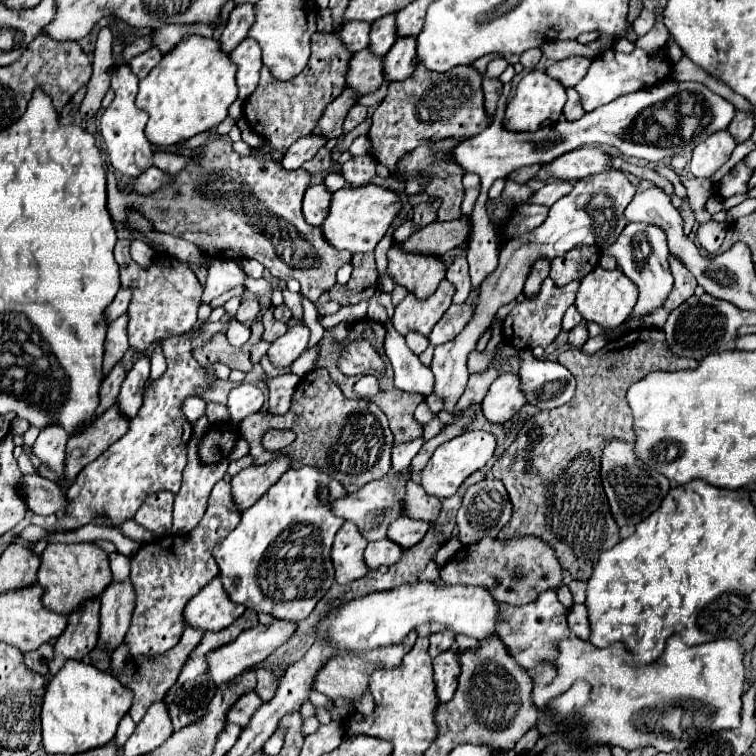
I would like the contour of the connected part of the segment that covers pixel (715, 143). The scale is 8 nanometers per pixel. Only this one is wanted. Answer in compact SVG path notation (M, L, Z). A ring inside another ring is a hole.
M717 131L709 135L693 149L693 157L689 163L691 173L701 179L711 179L729 161L733 149L735 141L729 131Z

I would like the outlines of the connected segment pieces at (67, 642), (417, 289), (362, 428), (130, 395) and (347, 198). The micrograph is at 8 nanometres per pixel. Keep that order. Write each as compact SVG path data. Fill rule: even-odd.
M99 597L89 599L77 611L69 613L63 635L55 641L55 657L49 673L57 673L67 659L83 659L97 643L99 635Z
M397 241L391 245L387 259L387 271L393 275L395 283L405 285L419 299L435 293L439 281L447 273L447 263L443 259L435 259L433 255L407 255L407 251L399 251Z
M313 369L301 383L293 395L291 411L287 415L273 415L269 411L259 411L241 421L241 435L251 445L251 455L255 457L255 465L267 463L277 457L277 451L267 451L261 443L265 431L269 429L291 429L297 433L297 439L283 449L285 455L293 459L293 467L319 467L329 477L341 481L349 493L359 491L373 479L381 479L391 469L391 449L393 435L389 431L389 423L385 413L373 401L349 401L339 385L329 377L327 369ZM369 409L369 423L367 419ZM293 415L299 415L299 421L293 421Z
M141 357L135 361L133 369L127 373L127 379L121 385L117 403L121 407L121 413L127 415L129 419L133 419L141 409L143 387L145 387L145 381L149 379L149 373L151 373L151 361L149 357Z
M381 185L343 187L333 193L329 215L321 225L323 235L337 249L347 249L351 253L375 251L375 245L387 233L391 223L397 219L401 207L403 205L399 195L387 187L381 187Z

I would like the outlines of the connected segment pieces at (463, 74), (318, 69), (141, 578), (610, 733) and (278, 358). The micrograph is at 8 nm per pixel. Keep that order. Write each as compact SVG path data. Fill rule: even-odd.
M417 63L411 77L407 77L405 81L393 81L389 85L387 97L381 101L381 105L375 109L371 117L373 125L369 131L369 139L373 141L373 157L381 161L383 165L387 165L391 175L395 175L397 159L401 159L407 151L413 151L423 141L437 141L437 139L449 139L449 137L469 139L473 135L479 135L493 121L493 117L485 111L481 81L483 81L483 75L471 65L459 65L459 67L453 67L451 71L437 73L437 71L427 71L423 63Z
M315 31L311 37L311 57L307 67L289 81L277 81L267 67L261 69L261 79L257 89L247 97L243 105L245 119L249 127L265 137L275 151L287 151L299 137L311 133L315 123L319 123L319 115L323 107L337 99L343 93L343 79L347 79L347 63L351 61L351 53L343 47L343 41L335 33Z
M219 481L209 497L207 511L201 523L189 531L187 537L169 535L159 541L141 545L141 549L131 557L131 583L135 587L135 609L131 617L131 627L125 635L125 641L131 645L131 657L151 657L169 651L181 639L185 629L183 625L183 607L191 597L195 597L215 575L219 575L219 565L211 555L217 547L241 521L241 511L231 501L231 485Z
M681 635L667 639L663 655L643 667L635 663L631 653L627 653L623 643L609 645L605 649L595 649L589 641L579 637L569 637L557 643L561 653L553 661L557 667L557 677L553 683L533 687L533 701L539 709L545 709L547 701L559 697L571 687L575 679L585 679L591 685L591 701L581 709L579 717L587 723L587 735L583 743L609 743L619 745L627 751L653 745L659 751L683 751L687 741L677 741L667 737L661 731L651 731L645 725L637 727L637 719L645 711L665 711L665 707L679 705L679 701L695 699L711 706L713 711L713 731L717 729L735 729L741 723L741 695L745 685L745 649L735 639L719 639L705 645L687 647L681 641Z
M295 325L285 335L273 341L269 349L269 359L277 367L289 367L309 345L309 327L307 325Z

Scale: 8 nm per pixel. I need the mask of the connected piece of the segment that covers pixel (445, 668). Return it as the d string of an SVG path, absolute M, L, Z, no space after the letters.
M443 651L443 655L437 655L433 659L433 671L435 671L435 685L437 685L437 697L441 703L447 703L455 689L457 689L457 677L459 677L459 651Z

